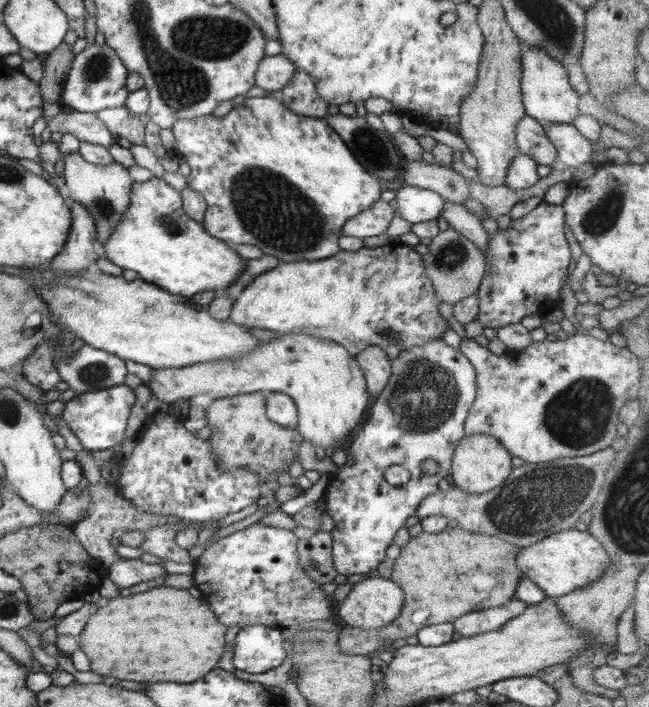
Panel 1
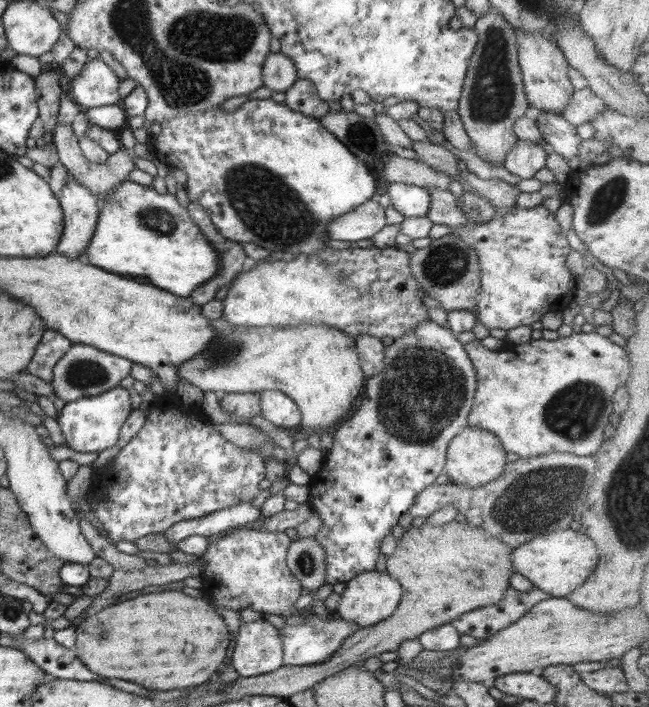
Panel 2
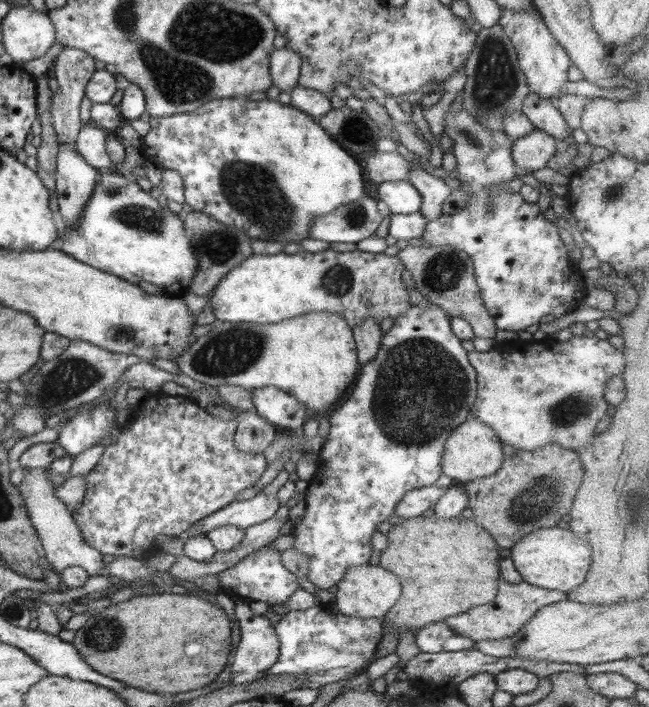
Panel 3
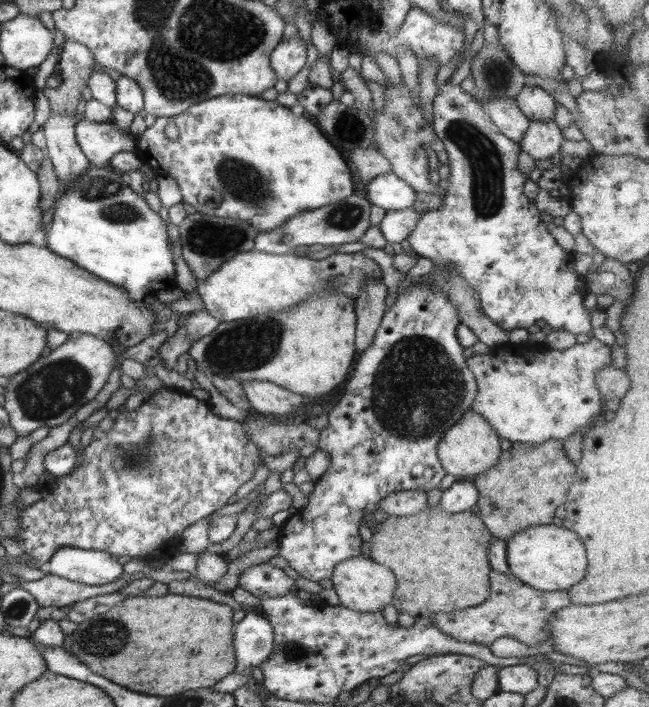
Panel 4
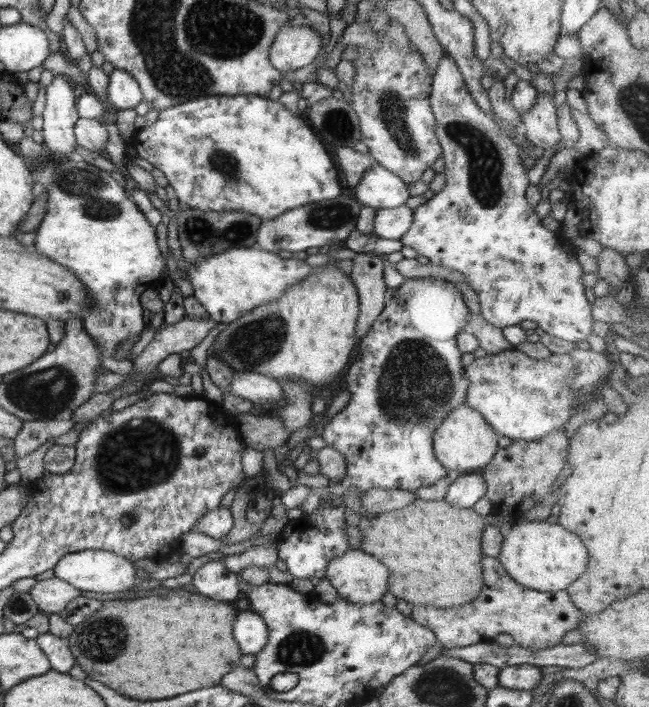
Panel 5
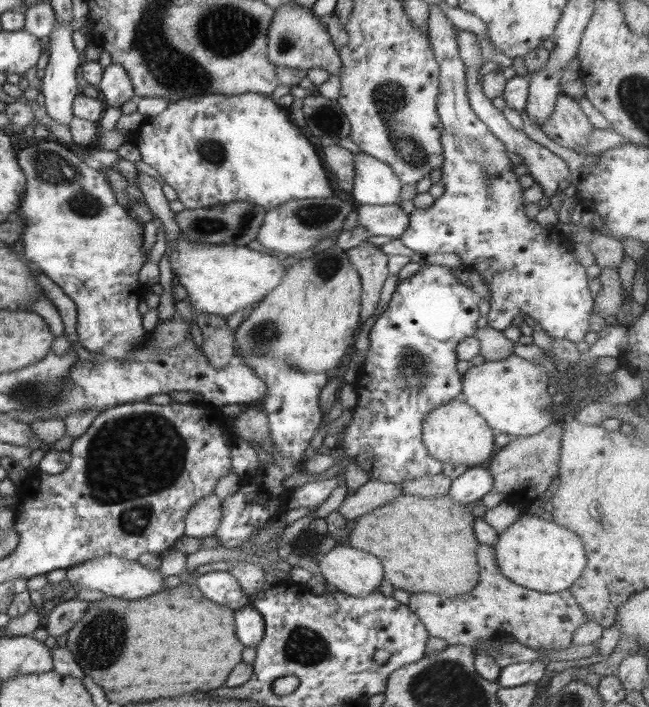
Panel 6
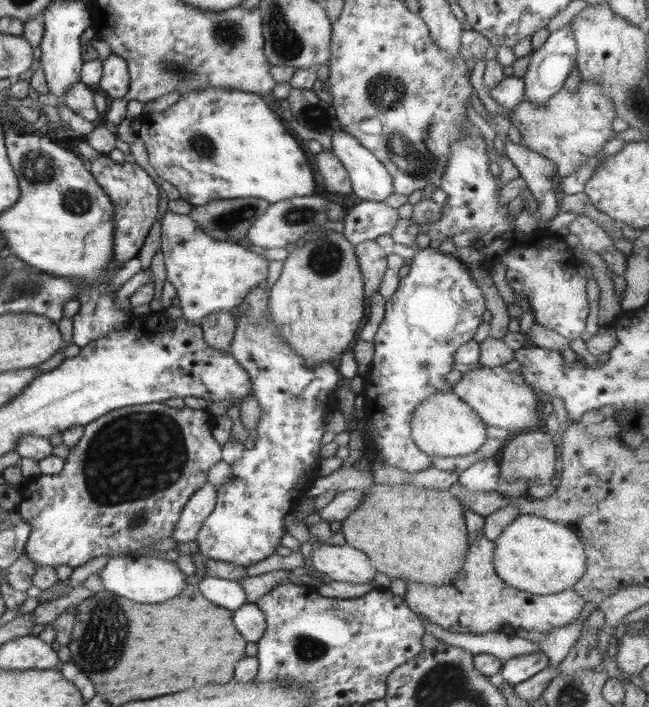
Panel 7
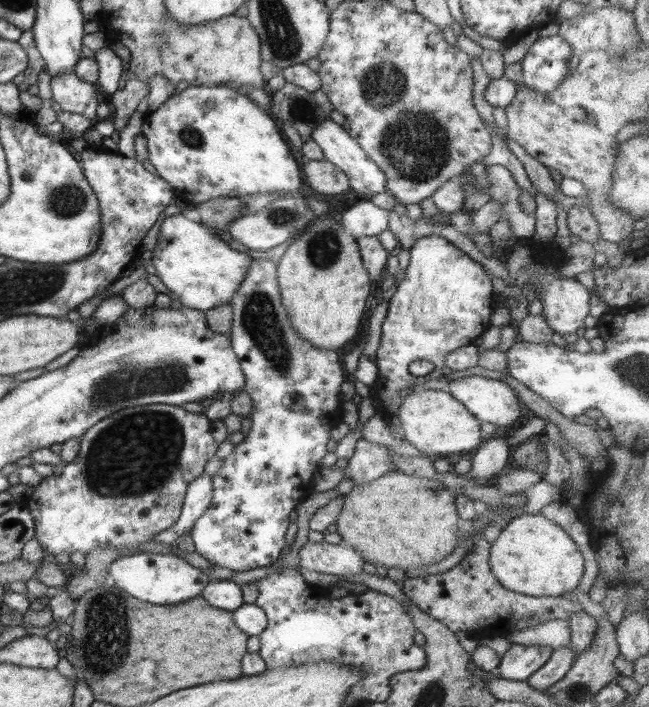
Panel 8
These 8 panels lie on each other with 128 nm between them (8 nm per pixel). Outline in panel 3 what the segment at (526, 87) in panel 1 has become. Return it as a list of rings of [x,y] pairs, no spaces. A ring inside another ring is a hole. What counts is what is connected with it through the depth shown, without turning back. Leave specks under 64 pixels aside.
[[[535,7],[526,11],[501,9],[502,17],[498,23],[514,44],[518,64],[525,74],[529,91],[542,98],[557,99],[563,94],[565,85],[568,84],[568,69],[573,65],[572,59],[558,40],[552,36],[542,15]]]

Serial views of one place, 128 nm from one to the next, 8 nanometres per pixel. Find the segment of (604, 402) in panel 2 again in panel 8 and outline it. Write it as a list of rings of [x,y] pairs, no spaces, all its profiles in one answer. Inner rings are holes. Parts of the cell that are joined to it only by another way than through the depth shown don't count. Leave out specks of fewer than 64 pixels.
[[[466,376],[448,383],[445,389],[480,423],[490,422],[500,429],[507,429],[520,418],[522,404],[517,398],[518,394],[514,392],[513,388],[510,388],[506,380],[492,380],[492,378],[484,378],[484,376]]]

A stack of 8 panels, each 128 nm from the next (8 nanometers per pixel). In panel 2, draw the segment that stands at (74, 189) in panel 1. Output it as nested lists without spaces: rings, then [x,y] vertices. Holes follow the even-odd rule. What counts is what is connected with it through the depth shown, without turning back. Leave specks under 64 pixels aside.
[[[58,123],[54,131],[53,142],[58,150],[60,164],[64,164],[66,169],[70,171],[70,175],[74,175],[74,179],[78,183],[82,183],[82,186],[86,187],[88,191],[92,191],[92,195],[96,195],[100,202],[102,202],[102,199],[106,199],[110,193],[114,193],[114,187],[118,187],[120,183],[128,181],[130,172],[136,168],[134,165],[135,152],[133,149],[126,149],[123,146],[118,152],[109,155],[109,158],[101,165],[90,162],[83,155],[79,145],[79,138],[74,135],[72,125]]]

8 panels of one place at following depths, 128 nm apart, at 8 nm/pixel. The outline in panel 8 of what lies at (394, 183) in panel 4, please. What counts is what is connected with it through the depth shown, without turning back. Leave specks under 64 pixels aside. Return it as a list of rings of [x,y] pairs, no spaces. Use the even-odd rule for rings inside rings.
[[[331,119],[324,120],[314,127],[311,139],[322,149],[324,159],[336,164],[338,168],[341,168],[346,173],[349,178],[350,188],[363,199],[369,199],[378,193],[387,192],[386,176],[382,172],[382,168],[378,168],[378,164],[364,152],[364,148],[356,140],[353,140],[352,136],[349,136],[349,133],[346,132],[342,125]]]

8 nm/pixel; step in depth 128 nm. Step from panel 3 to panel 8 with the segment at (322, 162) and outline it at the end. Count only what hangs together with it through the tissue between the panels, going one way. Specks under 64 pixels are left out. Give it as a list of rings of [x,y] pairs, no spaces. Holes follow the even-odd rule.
[[[213,85],[213,86],[192,86],[178,93],[172,93],[171,96],[156,111],[147,112],[145,121],[141,128],[142,136],[147,143],[148,160],[156,168],[156,174],[166,182],[169,182],[175,189],[175,195],[186,204],[197,205],[206,202],[212,198],[218,197],[240,197],[254,193],[284,193],[298,194],[300,187],[304,182],[301,178],[300,166],[294,155],[291,153],[290,146],[287,144],[287,138],[284,133],[278,129],[277,121],[271,114],[258,107],[256,102],[252,101],[248,95],[233,86]]]

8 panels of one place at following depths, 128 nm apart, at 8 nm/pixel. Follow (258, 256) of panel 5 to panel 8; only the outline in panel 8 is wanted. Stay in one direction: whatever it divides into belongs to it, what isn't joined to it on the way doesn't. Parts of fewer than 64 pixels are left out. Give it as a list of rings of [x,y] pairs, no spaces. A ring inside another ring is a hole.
[[[181,214],[164,219],[160,226],[158,242],[148,258],[154,261],[149,263],[150,269],[173,295],[178,296],[182,305],[204,312],[230,302],[234,293],[238,291],[240,283],[246,277],[246,273],[250,270],[250,263],[254,261],[254,258],[248,254],[232,249],[226,241],[220,239],[220,236],[212,232],[210,228]]]

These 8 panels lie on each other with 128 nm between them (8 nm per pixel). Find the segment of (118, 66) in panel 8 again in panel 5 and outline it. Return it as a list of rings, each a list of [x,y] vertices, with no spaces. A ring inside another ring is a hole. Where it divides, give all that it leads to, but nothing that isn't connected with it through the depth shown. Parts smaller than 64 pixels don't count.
[[[120,69],[110,72],[106,96],[109,103],[119,110],[134,109],[143,100],[143,92],[138,82],[128,72]]]

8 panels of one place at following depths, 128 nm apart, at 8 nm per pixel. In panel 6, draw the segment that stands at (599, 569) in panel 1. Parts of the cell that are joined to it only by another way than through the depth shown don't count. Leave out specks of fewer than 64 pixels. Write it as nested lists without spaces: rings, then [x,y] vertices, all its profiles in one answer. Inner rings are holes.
[[[527,511],[498,535],[494,547],[502,574],[514,584],[536,592],[555,593],[570,588],[587,565],[584,543],[575,532]]]

